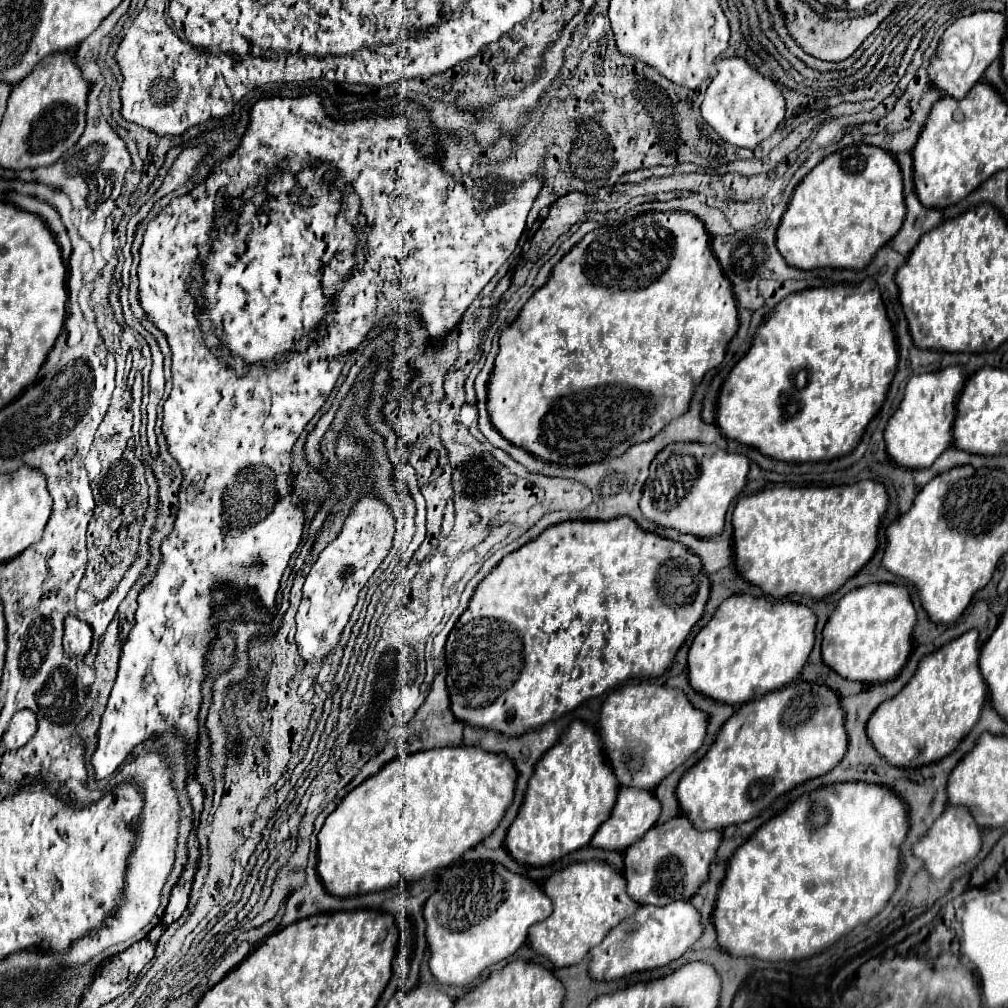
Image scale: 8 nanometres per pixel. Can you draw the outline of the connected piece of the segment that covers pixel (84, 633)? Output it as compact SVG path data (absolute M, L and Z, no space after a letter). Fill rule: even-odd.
M77 617L65 619L65 635L63 649L67 657L85 657L91 649L91 627Z

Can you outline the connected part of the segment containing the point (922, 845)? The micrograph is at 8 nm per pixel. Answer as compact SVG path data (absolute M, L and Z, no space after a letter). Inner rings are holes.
M947 805L945 813L933 823L933 827L927 831L927 835L915 843L913 855L925 863L925 869L933 877L943 879L951 869L977 857L977 853L981 851L981 839L983 839L981 829L979 829L979 825L975 825L975 819L971 817L969 809Z

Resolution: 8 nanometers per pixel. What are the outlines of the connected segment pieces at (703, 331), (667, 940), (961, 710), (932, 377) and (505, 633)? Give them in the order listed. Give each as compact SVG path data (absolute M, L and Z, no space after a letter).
M641 213L615 221L613 225L599 227L587 233L555 267L553 277L535 291L535 295L525 303L519 317L501 333L499 355L495 359L495 369L489 379L489 415L495 429L511 443L523 447L531 455L563 465L589 465L603 459L623 455L631 445L649 441L665 429L675 417L687 413L695 387L701 383L703 375L713 367L721 365L725 357L727 343L739 329L739 315L735 305L735 295L731 293L731 283L723 277L719 261L711 251L711 239L707 229L691 217L691 213Z
M675 901L665 907L641 905L639 911L613 927L607 937L591 949L589 971L597 981L619 979L635 971L663 967L679 959L703 935L699 911L689 901Z
M967 631L939 651L923 657L913 679L889 701L879 705L867 723L877 753L895 767L937 763L951 755L971 733L987 699L987 683L979 669L977 631Z
M959 365L945 367L935 373L923 373L909 379L903 401L885 427L885 443L889 457L907 469L931 467L933 461L953 443L955 401L967 381Z
M619 517L611 521L565 521L549 527L537 539L523 545L519 551L509 553L501 563L479 583L469 609L459 617L447 639L447 689L451 697L451 711L459 721L467 721L473 727L499 731L503 735L523 735L537 729L561 715L573 711L583 701L599 697L605 691L621 685L633 677L659 677L675 659L675 653L685 643L693 625L703 617L707 599L711 593L711 581L703 571L703 565L695 553L677 541L643 531L631 517Z

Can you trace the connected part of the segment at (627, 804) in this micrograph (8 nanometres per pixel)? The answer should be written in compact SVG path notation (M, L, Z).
M619 789L617 803L613 807L611 817L597 829L597 833L591 839L591 847L601 847L601 849L613 849L613 851L625 851L631 847L635 841L639 841L657 821L661 813L659 799L645 789Z

